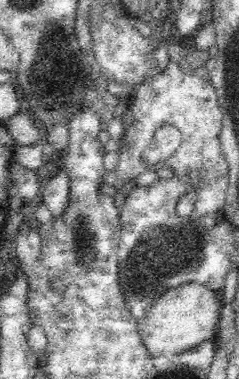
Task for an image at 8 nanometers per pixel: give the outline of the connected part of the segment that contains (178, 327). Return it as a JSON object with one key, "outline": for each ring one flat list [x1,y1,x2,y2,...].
{"outline":[[189,282,166,289,152,304,144,318,138,321,137,328,150,356,166,361,179,357,204,340,215,339,221,310,222,300,217,299,214,290,209,290,197,282]]}

